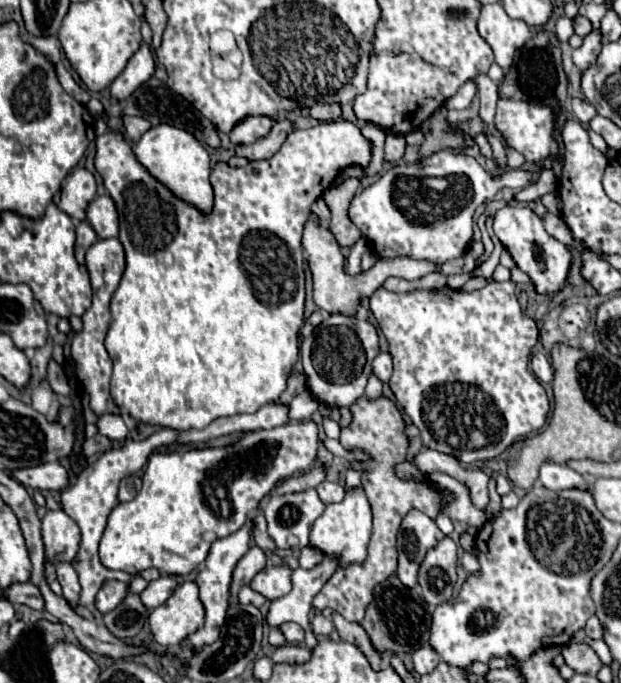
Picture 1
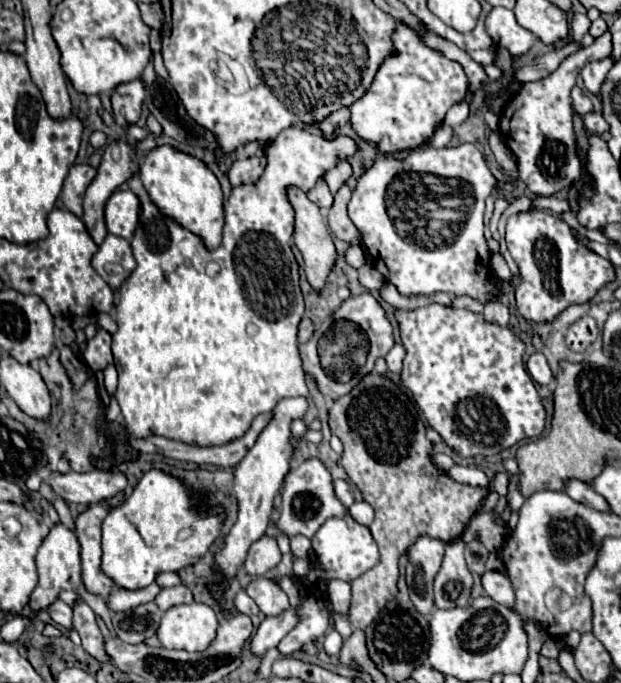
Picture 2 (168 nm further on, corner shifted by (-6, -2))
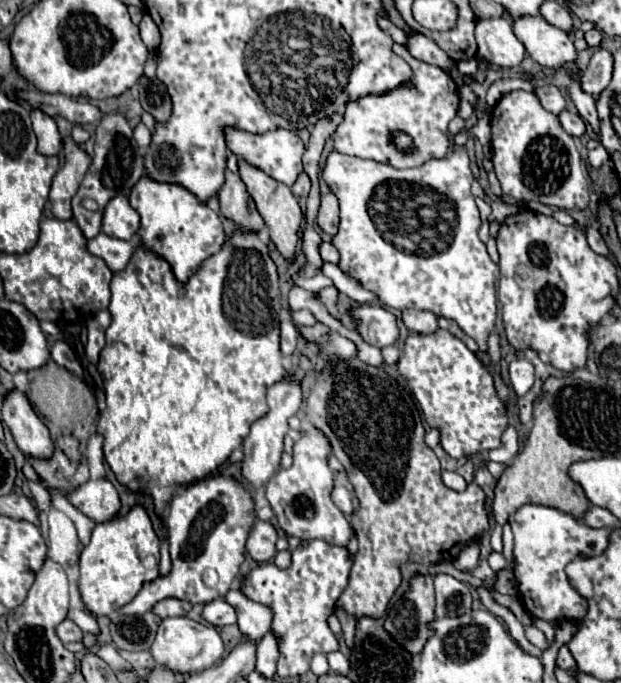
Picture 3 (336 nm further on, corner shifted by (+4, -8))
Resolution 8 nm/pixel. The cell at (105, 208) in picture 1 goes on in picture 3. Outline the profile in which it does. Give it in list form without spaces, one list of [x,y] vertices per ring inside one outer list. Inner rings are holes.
[[[114,196],[106,208],[104,208],[104,218],[102,218],[102,232],[120,238],[120,240],[132,240],[136,230],[140,228],[140,216],[138,212],[130,206],[126,196]]]

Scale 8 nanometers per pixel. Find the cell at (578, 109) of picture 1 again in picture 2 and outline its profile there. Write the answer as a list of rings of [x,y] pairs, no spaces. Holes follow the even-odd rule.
[[[578,86],[572,88],[572,108],[574,108],[574,112],[578,112],[580,116],[592,112],[592,102],[582,94],[582,90],[580,90]]]

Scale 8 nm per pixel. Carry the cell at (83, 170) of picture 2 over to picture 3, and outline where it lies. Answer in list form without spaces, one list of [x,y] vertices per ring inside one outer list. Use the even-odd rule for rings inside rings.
[[[66,138],[62,148],[64,148],[64,164],[52,180],[50,204],[52,204],[52,214],[56,218],[70,220],[72,218],[70,200],[76,194],[76,190],[90,166],[90,156],[86,152],[82,152],[72,142],[72,138]]]

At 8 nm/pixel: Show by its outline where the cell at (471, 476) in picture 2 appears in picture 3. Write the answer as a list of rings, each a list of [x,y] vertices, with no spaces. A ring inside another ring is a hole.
[[[442,472],[442,482],[448,486],[448,488],[452,488],[452,490],[456,490],[456,492],[462,492],[462,490],[466,490],[466,480],[458,474],[458,472]]]

